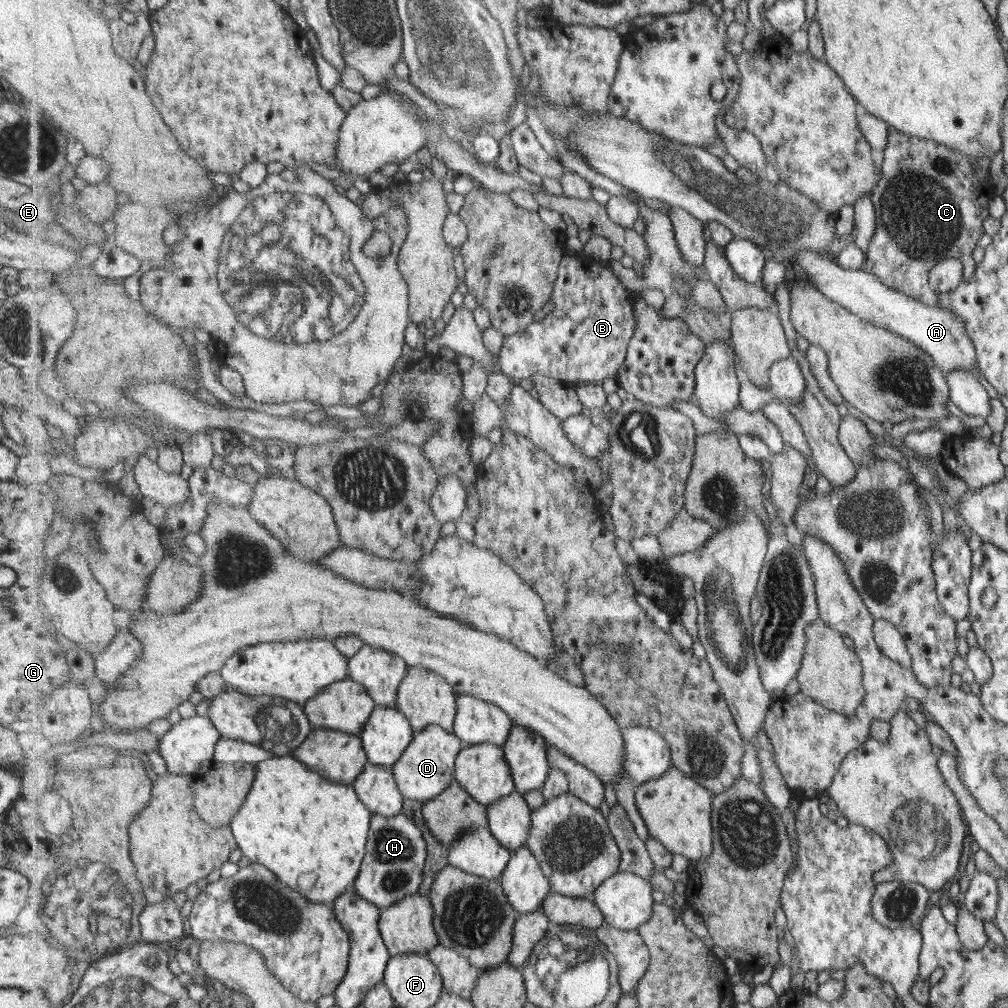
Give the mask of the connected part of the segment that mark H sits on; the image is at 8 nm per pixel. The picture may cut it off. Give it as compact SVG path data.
M408 814L395 817L375 815L368 839L368 850L353 890L380 909L388 909L409 895L418 892L423 882L427 844L419 826Z

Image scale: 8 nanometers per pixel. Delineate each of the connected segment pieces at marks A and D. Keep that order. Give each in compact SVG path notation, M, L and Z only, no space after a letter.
M802 249L789 260L789 263L797 264L813 284L831 300L839 302L869 323L904 337L908 342L917 346L931 358L933 365L945 376L955 370L963 370L969 372L971 376L977 377L976 372L973 372L973 370L978 370L978 366L975 366L976 355L972 343L964 334L965 330L959 316L955 316L955 312L921 304L919 301L881 284L873 273L867 272L863 268L847 269L839 262L829 261L829 258L826 258L825 254L820 251Z
M432 724L421 731L415 730L413 742L404 755L391 766L398 787L404 796L418 802L427 802L439 796L456 780L456 762L465 742L456 733L447 731L439 724Z

